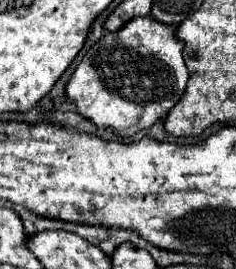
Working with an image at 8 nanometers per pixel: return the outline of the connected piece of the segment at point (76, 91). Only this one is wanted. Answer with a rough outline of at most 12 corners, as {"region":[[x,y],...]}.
{"region":[[174,27],[106,31],[66,85],[98,129],[132,137],[188,81]]}

